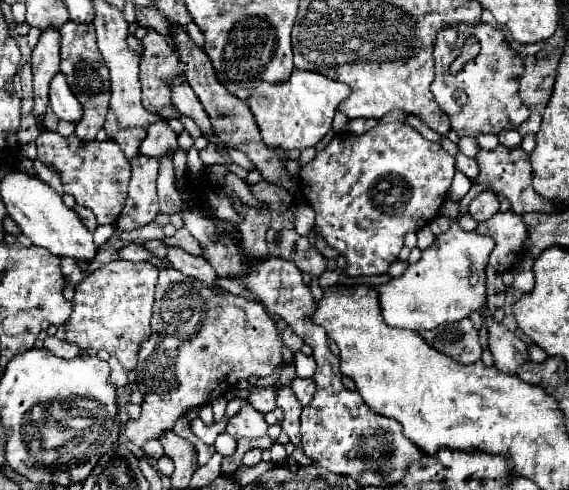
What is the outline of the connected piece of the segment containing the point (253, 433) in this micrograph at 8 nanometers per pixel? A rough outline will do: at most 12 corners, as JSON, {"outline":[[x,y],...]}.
{"outline":[[242,407],[226,425],[234,439],[264,437],[268,423],[252,407]]}

